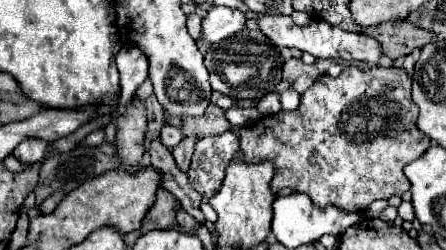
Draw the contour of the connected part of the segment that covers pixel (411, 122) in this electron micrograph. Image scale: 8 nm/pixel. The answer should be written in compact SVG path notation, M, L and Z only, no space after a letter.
M348 66L344 68L338 76L322 76L318 78L300 98L300 106L292 112L278 112L274 116L264 116L260 118L256 124L252 126L244 126L240 128L240 154L242 154L242 160L244 162L260 162L260 160L270 160L274 162L274 178L270 182L270 190L274 194L278 194L280 188L292 188L296 192L304 192L310 196L310 200L320 206L320 208L326 208L326 206L336 206L336 208L342 208L346 212L354 212L354 208L358 210L366 210L374 200L378 198L390 198L390 196L402 196L408 188L410 188L410 182L408 178L404 176L402 168L420 158L428 146L430 146L430 138L426 138L424 132L418 132L418 126L416 126L416 120L418 120L418 106L414 104L412 100L412 78L408 76L408 72L404 72L402 68L396 68L396 66L390 66L390 68L382 68L382 66L372 66L370 70L360 70L356 66Z

